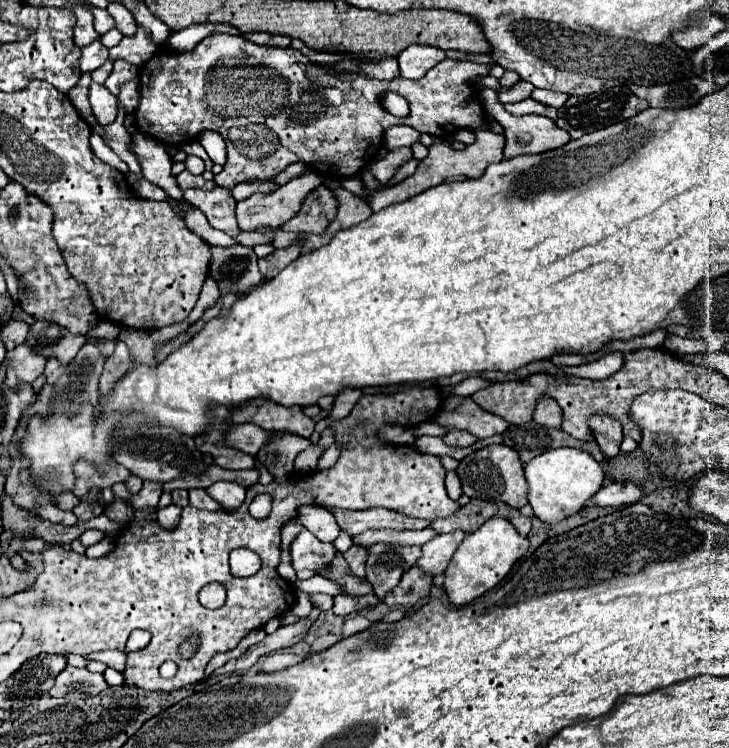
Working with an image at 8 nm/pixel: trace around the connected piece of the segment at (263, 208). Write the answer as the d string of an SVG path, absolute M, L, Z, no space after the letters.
M306 171L302 177L292 179L270 195L256 193L239 201L235 209L238 227L242 231L254 231L260 225L280 227L290 217L294 217L294 213L298 213L306 193L316 189L316 185L322 185L322 177L314 171Z

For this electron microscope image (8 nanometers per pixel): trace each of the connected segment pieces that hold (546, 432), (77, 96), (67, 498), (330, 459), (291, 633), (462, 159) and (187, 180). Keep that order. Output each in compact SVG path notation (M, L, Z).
M534 421L526 423L526 425L510 425L504 431L504 443L508 447L512 447L514 451L518 451L522 463L534 459L536 455L552 449L552 441L554 441L554 449L558 447L578 447L588 451L598 463L604 461L602 451L598 449L598 443L594 439L590 441L578 441L574 437L570 437L568 433L564 433L562 429L554 429L554 427L542 427Z
M82 73L78 85L68 93L68 97L70 97L72 105L78 109L78 113L82 115L82 119L84 119L90 127L94 127L94 125L98 125L98 121L96 121L96 117L92 115L92 109L90 109L88 97L86 97L86 93L88 93L88 89L90 89L90 83L92 83L90 73Z
M58 493L58 495L54 495L52 499L54 499L54 503L56 503L60 509L64 509L64 511L66 511L66 509L70 511L70 509L74 509L74 507L78 505L78 497L76 497L74 493Z
M330 445L330 447L324 449L324 453L320 455L320 459L318 459L318 467L320 467L320 469L330 469L330 467L336 463L338 455L340 455L340 449L338 449L336 445Z
M312 607L312 611L310 611L308 617L302 617L302 619L296 621L294 625L284 625L284 627L280 627L276 633L266 635L260 643L252 645L242 657L230 659L226 665L222 665L220 669L216 669L214 675L226 675L226 673L250 669L260 657L264 657L264 655L268 655L268 653L272 653L272 651L278 651L278 649L296 645L298 641L302 641L302 639L306 637L308 629L310 629L312 623L318 619L318 615L320 615L320 609L318 609L318 607Z
M476 131L476 143L468 145L468 147L462 149L462 151L452 149L450 141L440 141L440 139L436 139L436 141L428 147L428 157L418 163L416 173L410 175L410 177L406 177L402 183L398 183L398 185L394 185L394 187L386 187L386 189L380 189L380 191L370 193L370 191L364 191L360 177L350 177L350 179L344 179L344 181L342 181L342 187L348 189L348 191L352 191L352 193L358 195L358 197L370 197L372 211L380 211L380 209L384 209L384 207L388 207L388 205L392 205L392 203L402 203L402 201L406 201L408 197L414 197L414 195L426 191L426 189L430 189L430 187L436 187L436 185L440 185L440 183L442 183L444 179L448 179L448 177L456 177L456 175L464 175L464 177L470 177L470 179L482 177L482 173L486 171L486 167L488 167L490 163L498 163L498 161L504 159L502 149L504 149L504 135L496 135L496 133L492 133L492 131Z
M182 171L178 177L176 177L176 181L178 181L178 185L180 185L180 189L182 191L186 191L186 189L190 189L190 187L198 187L198 189L214 189L214 183L212 181L206 181L202 175L192 175L192 173L188 173L188 171Z

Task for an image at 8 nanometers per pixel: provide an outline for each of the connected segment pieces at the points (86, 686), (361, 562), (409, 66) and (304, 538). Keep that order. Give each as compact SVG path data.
M66 665L66 669L62 669L62 673L54 679L54 687L48 691L48 695L64 699L80 699L98 695L108 687L110 685L106 683L102 673L90 673L88 669Z
M352 545L346 553L344 553L344 559L350 563L350 569L352 573L356 573L358 577L366 577L366 549L364 545Z
M410 45L398 55L402 77L406 79L422 79L434 65L438 65L442 59L446 59L444 51L426 47L426 45Z
M303 527L291 545L290 555L292 566L296 571L302 569L327 571L330 561L338 555L338 551L334 549L332 543L318 540Z

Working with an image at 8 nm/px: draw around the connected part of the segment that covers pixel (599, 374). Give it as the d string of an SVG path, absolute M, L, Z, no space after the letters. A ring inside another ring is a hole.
M606 353L604 357L600 357L596 361L576 365L576 367L566 367L566 365L558 365L558 367L568 375L578 375L578 377L588 377L588 379L604 379L622 367L622 353Z

